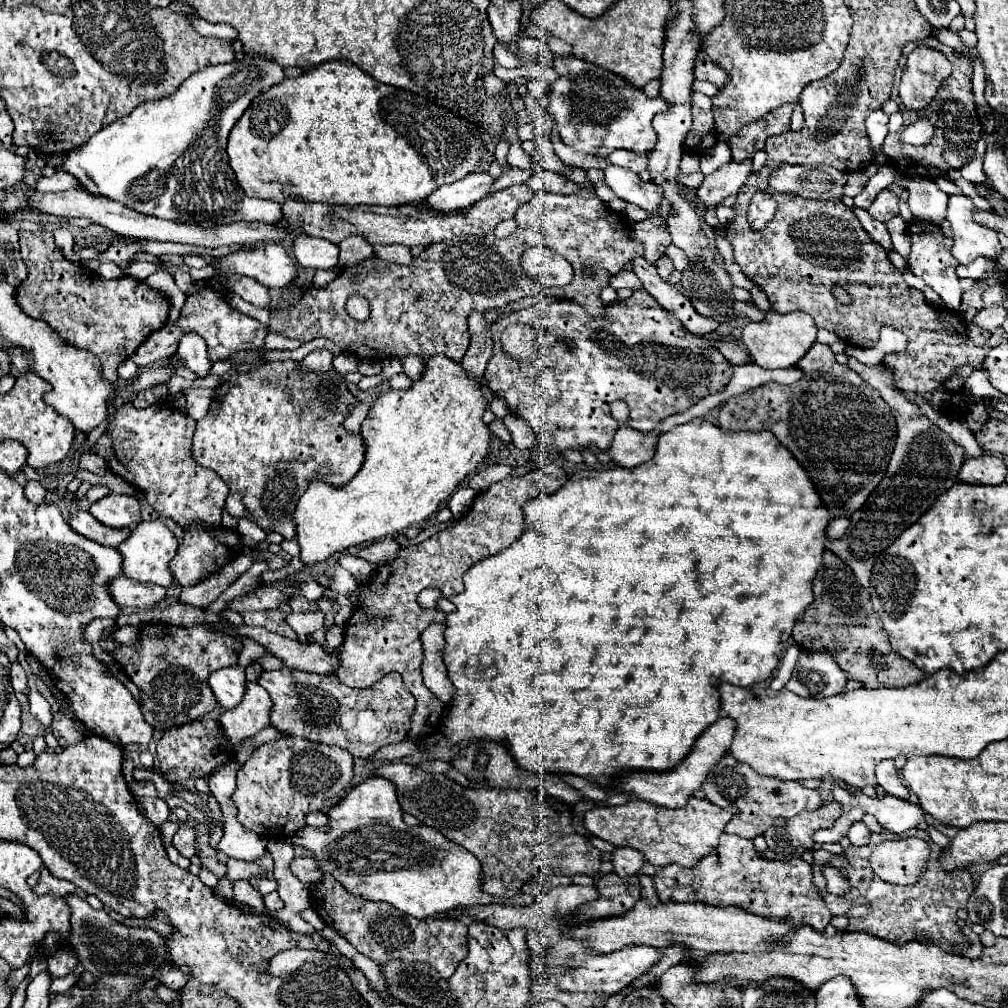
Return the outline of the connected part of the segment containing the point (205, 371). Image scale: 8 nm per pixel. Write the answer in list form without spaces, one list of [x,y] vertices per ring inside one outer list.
[[[187,334],[185,338],[181,338],[177,354],[185,362],[185,366],[195,374],[195,378],[207,378],[211,374],[211,362],[207,358],[207,346],[203,338]]]

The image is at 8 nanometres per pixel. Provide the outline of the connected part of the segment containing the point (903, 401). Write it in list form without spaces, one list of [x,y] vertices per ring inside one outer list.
[[[849,358],[847,366],[875,390],[879,390],[881,398],[889,404],[897,420],[897,442],[885,478],[867,498],[865,506],[861,506],[861,510],[851,516],[851,528],[847,528],[845,536],[831,542],[829,546],[847,566],[851,566],[857,580],[863,586],[869,586],[871,568],[877,560],[875,556],[879,556],[889,544],[893,544],[899,534],[909,528],[909,524],[917,522],[929,510],[929,506],[933,506],[935,500],[957,482],[957,474],[965,460],[965,450],[955,444],[945,432],[941,432],[933,422],[929,422],[929,418],[921,416],[919,406],[915,406],[905,398],[901,390],[895,388],[893,370],[889,366],[865,366],[855,358]]]

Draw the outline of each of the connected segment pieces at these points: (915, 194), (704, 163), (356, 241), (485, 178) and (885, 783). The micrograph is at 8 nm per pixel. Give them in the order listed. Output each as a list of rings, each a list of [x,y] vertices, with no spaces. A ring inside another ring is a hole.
[[[897,174],[895,182],[907,186],[909,190],[909,210],[917,220],[941,224],[947,214],[949,196],[937,188],[935,182],[927,178],[907,178]]]
[[[715,142],[713,148],[705,150],[705,154],[699,154],[699,162],[701,162],[701,172],[707,176],[711,172],[715,172],[717,168],[725,166],[727,162],[731,160],[731,154],[729,154],[729,146],[727,142]]]
[[[361,236],[345,238],[337,246],[339,246],[339,268],[355,266],[355,264],[363,262],[365,258],[373,256],[373,246]]]
[[[485,172],[467,174],[465,178],[431,192],[427,198],[417,202],[415,206],[427,208],[433,212],[449,212],[449,210],[467,208],[467,206],[473,206],[477,200],[485,198],[491,184],[493,184],[493,178]]]
[[[893,760],[879,762],[879,764],[877,764],[877,770],[875,770],[875,776],[877,776],[877,784],[883,786],[889,796],[895,796],[895,798],[901,798],[901,800],[909,800],[911,794],[909,794],[909,790],[901,784]]]

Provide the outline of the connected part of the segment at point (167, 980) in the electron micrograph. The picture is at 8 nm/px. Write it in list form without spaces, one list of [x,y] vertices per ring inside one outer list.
[[[173,968],[173,970],[167,970],[167,972],[157,972],[155,978],[157,978],[159,982],[167,984],[171,990],[173,990],[173,988],[175,988],[175,990],[181,990],[183,984],[185,984],[185,980],[187,980],[179,968]]]

